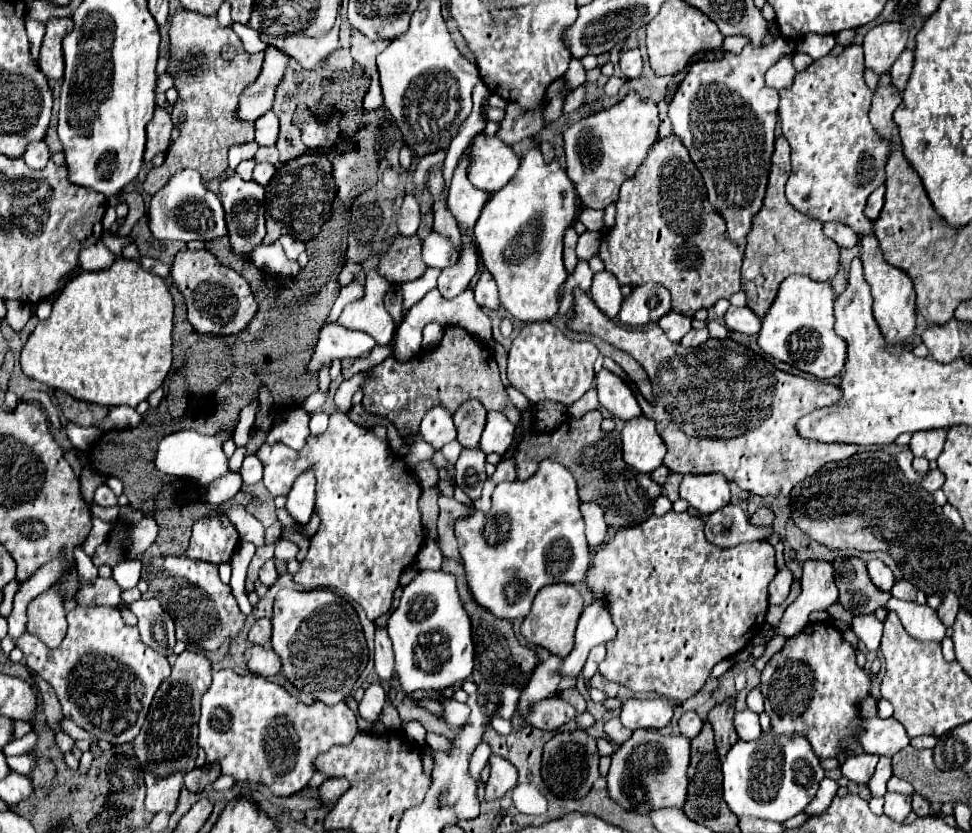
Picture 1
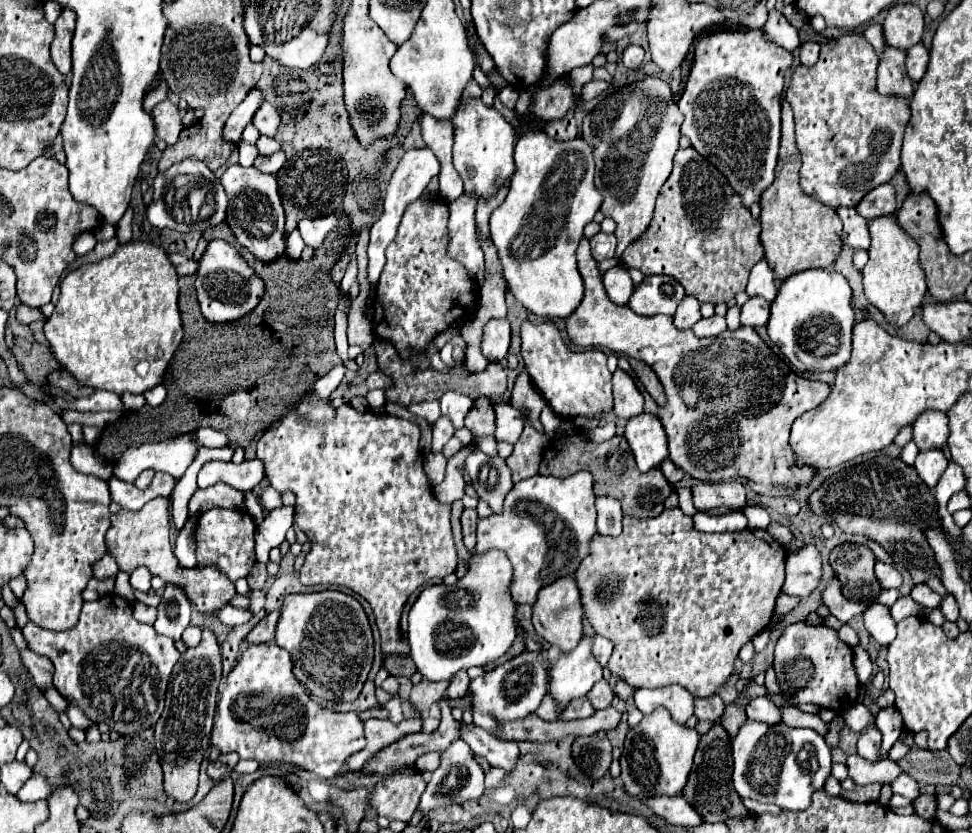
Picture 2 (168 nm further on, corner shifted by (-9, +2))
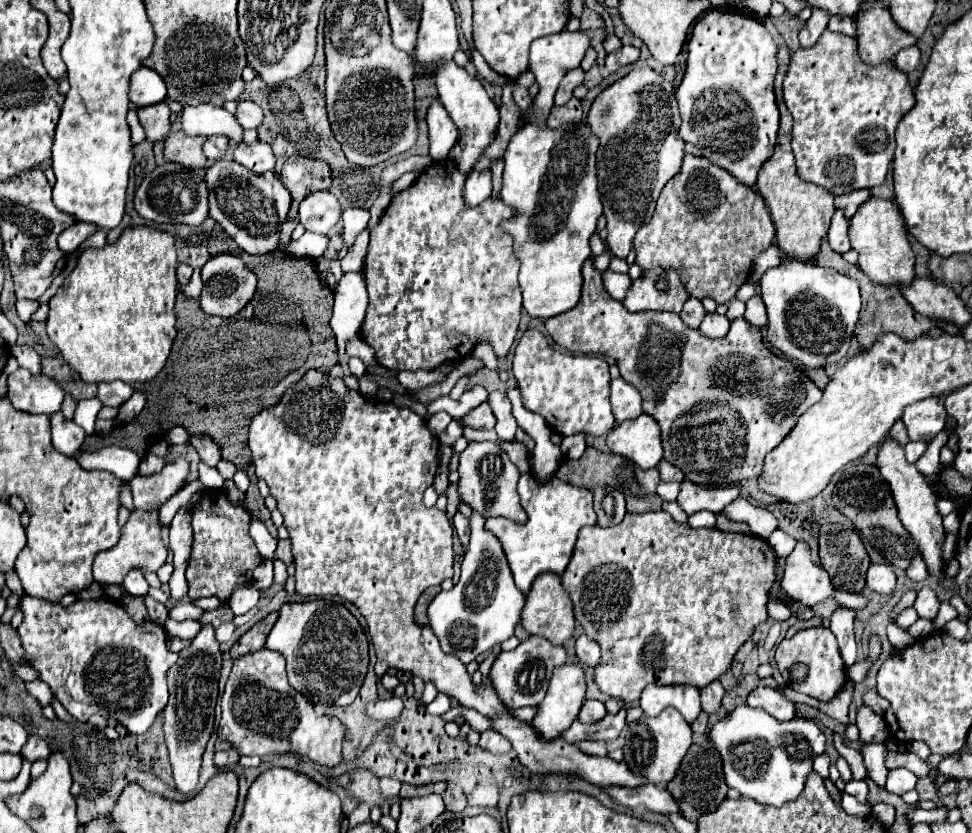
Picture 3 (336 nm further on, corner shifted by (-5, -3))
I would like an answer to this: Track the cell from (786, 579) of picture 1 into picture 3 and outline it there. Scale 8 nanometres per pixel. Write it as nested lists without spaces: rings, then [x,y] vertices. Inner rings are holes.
[[[798,542],[792,554],[786,558],[782,590],[792,600],[802,602],[806,606],[814,606],[826,598],[834,598],[840,606],[846,608],[860,608],[868,604],[868,600],[860,594],[836,590],[830,582],[828,572],[822,566],[812,564],[810,548],[804,542]]]

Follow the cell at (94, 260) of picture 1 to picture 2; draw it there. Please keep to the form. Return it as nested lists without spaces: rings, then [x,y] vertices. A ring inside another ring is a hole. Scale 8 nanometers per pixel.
[[[82,233],[82,235],[76,239],[76,253],[78,253],[78,255],[86,255],[86,253],[90,253],[90,251],[94,249],[94,245],[96,245],[94,235],[92,235],[92,233]]]

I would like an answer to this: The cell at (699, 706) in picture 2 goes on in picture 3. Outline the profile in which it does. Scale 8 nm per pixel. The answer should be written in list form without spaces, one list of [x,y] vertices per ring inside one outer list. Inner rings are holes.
[[[716,680],[716,682],[708,684],[708,686],[704,686],[700,690],[700,694],[702,694],[702,710],[708,712],[708,714],[714,714],[720,708],[720,704],[722,704],[724,688],[722,688],[720,680]]]

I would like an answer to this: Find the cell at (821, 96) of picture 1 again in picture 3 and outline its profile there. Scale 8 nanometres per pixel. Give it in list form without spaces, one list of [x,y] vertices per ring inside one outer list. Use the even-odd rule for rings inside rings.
[[[826,30],[814,46],[798,48],[792,54],[784,78],[784,100],[794,118],[792,150],[800,178],[820,184],[832,194],[846,194],[848,190],[874,188],[884,182],[896,150],[896,126],[914,106],[914,92],[908,84],[908,76],[892,62],[870,66],[858,56],[856,40],[852,36]]]

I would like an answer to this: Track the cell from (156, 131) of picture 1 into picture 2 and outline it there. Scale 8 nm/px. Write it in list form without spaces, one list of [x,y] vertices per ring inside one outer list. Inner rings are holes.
[[[162,101],[152,109],[152,117],[156,117],[156,135],[170,147],[178,141],[180,131],[184,129],[178,107],[172,101]]]

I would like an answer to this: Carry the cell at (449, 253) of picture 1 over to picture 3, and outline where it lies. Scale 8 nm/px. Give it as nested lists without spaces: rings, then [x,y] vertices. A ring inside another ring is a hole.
[[[484,170],[484,172],[472,172],[468,176],[468,182],[464,186],[464,198],[468,200],[468,206],[480,204],[480,200],[488,198],[492,194],[492,172]]]

